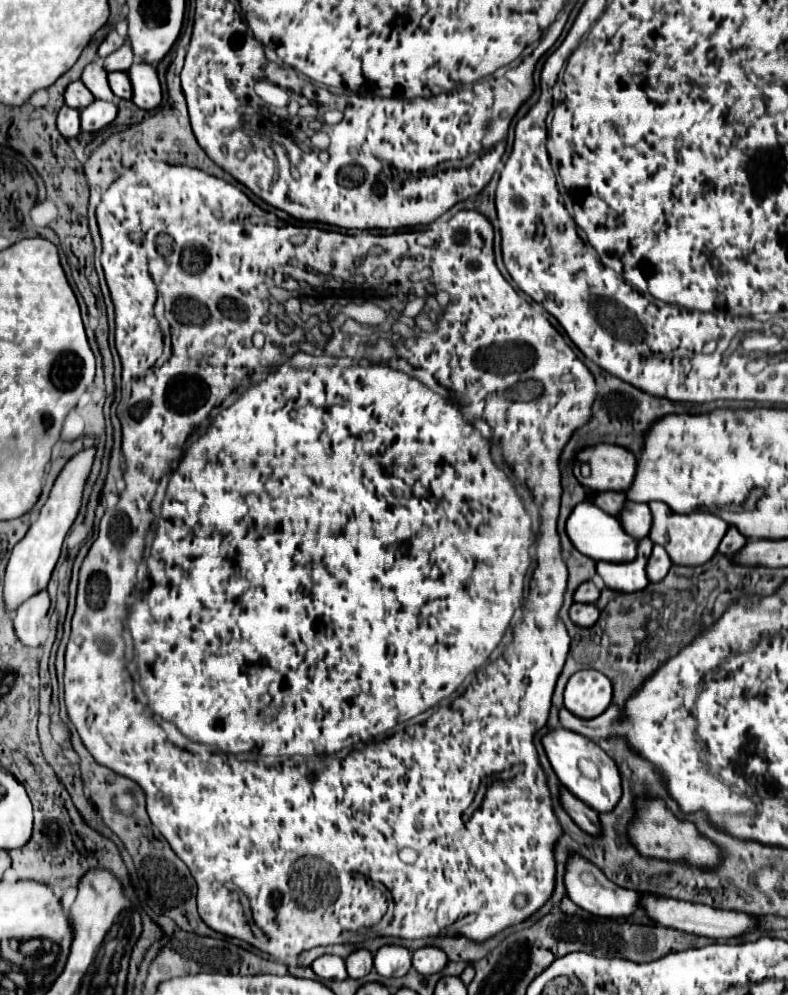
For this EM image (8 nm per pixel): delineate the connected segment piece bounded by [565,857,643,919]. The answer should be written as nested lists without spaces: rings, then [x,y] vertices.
[[[573,857],[569,861],[567,873],[565,873],[565,887],[569,893],[569,899],[579,905],[581,909],[599,915],[599,917],[609,917],[609,919],[619,919],[619,917],[631,917],[637,911],[643,909],[641,901],[643,901],[643,893],[637,891],[629,891],[629,889],[621,889],[617,885],[613,885],[595,865],[591,865],[589,861],[581,859],[581,857]]]

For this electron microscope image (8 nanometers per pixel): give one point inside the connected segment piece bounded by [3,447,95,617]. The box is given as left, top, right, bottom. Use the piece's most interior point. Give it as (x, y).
(30, 566)

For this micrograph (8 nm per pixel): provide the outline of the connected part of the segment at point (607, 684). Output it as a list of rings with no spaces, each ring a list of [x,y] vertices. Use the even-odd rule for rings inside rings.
[[[595,669],[577,671],[565,687],[565,707],[577,717],[597,717],[611,705],[611,681]]]

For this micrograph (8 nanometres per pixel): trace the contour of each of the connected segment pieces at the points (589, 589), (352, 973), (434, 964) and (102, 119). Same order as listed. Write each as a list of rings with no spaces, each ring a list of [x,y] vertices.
[[[585,581],[577,591],[575,591],[575,601],[579,603],[595,603],[599,599],[599,589],[595,587],[593,581]]]
[[[359,949],[353,955],[349,955],[345,963],[347,963],[349,977],[351,979],[361,979],[373,969],[373,955],[369,951],[365,951],[365,949]]]
[[[423,947],[413,953],[413,967],[421,975],[433,975],[443,971],[447,965],[447,955],[437,947]]]
[[[95,99],[89,107],[81,109],[81,129],[83,131],[99,131],[109,125],[117,115],[115,101]]]

